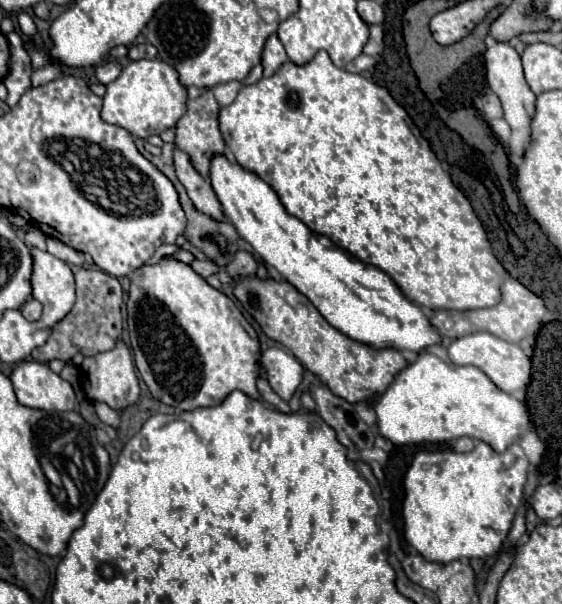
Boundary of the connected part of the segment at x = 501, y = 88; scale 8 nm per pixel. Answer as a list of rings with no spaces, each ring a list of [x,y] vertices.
[[[488,41],[486,49],[486,79],[490,89],[498,95],[502,109],[504,109],[504,119],[508,121],[512,135],[510,135],[510,149],[518,155],[524,157],[526,149],[530,147],[530,121],[536,113],[536,95],[530,91],[524,73],[522,73],[522,63],[520,55],[510,47],[508,43],[498,43],[498,41]]]

